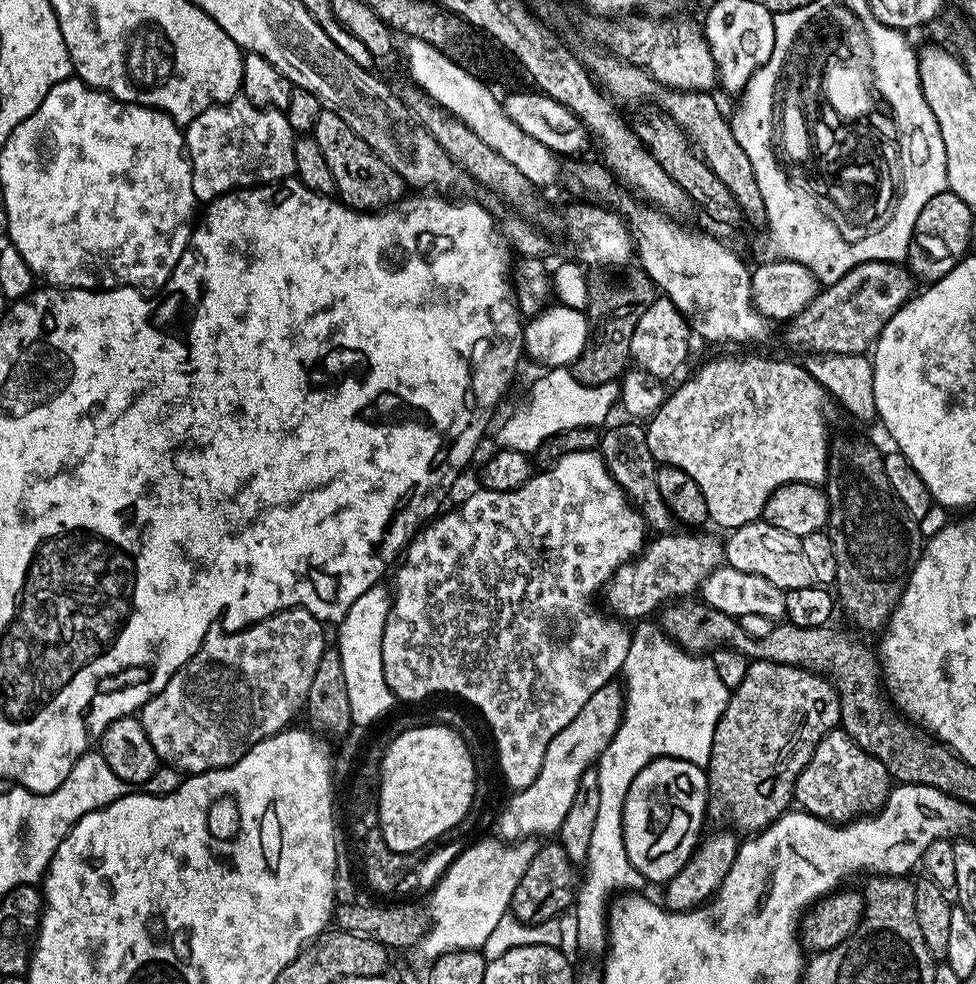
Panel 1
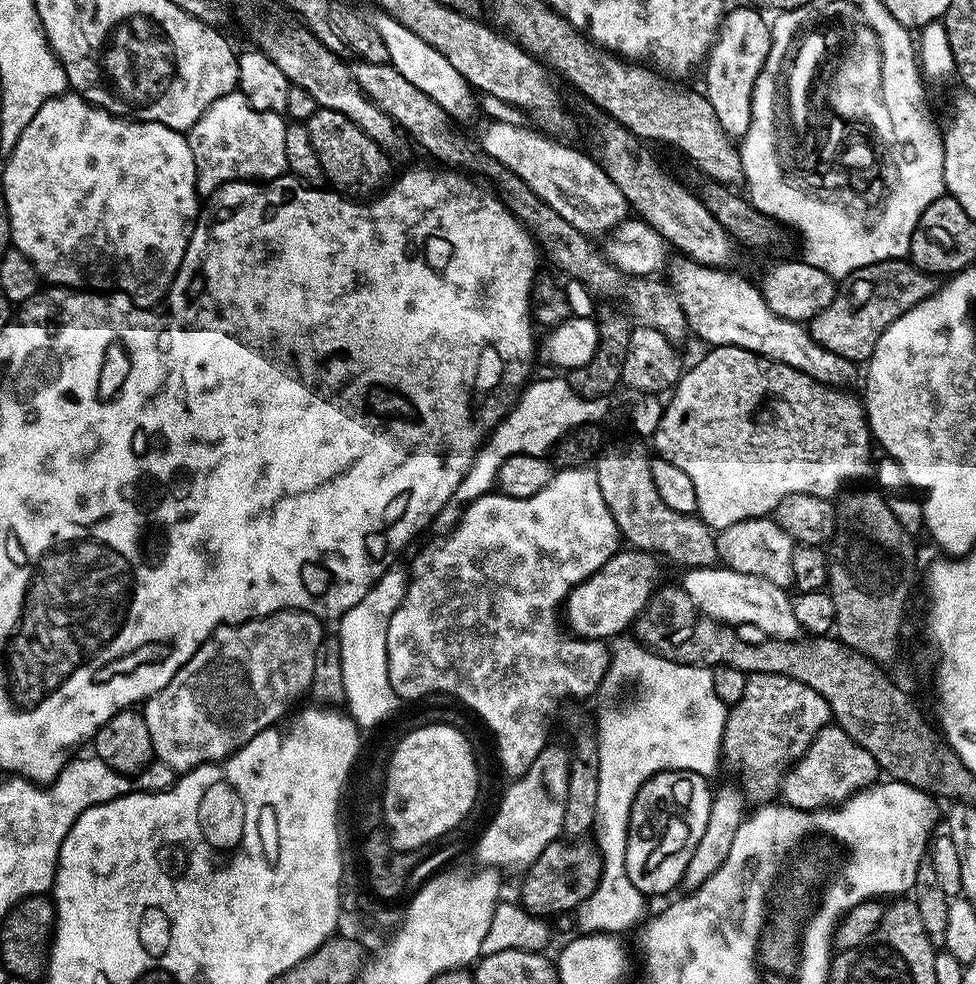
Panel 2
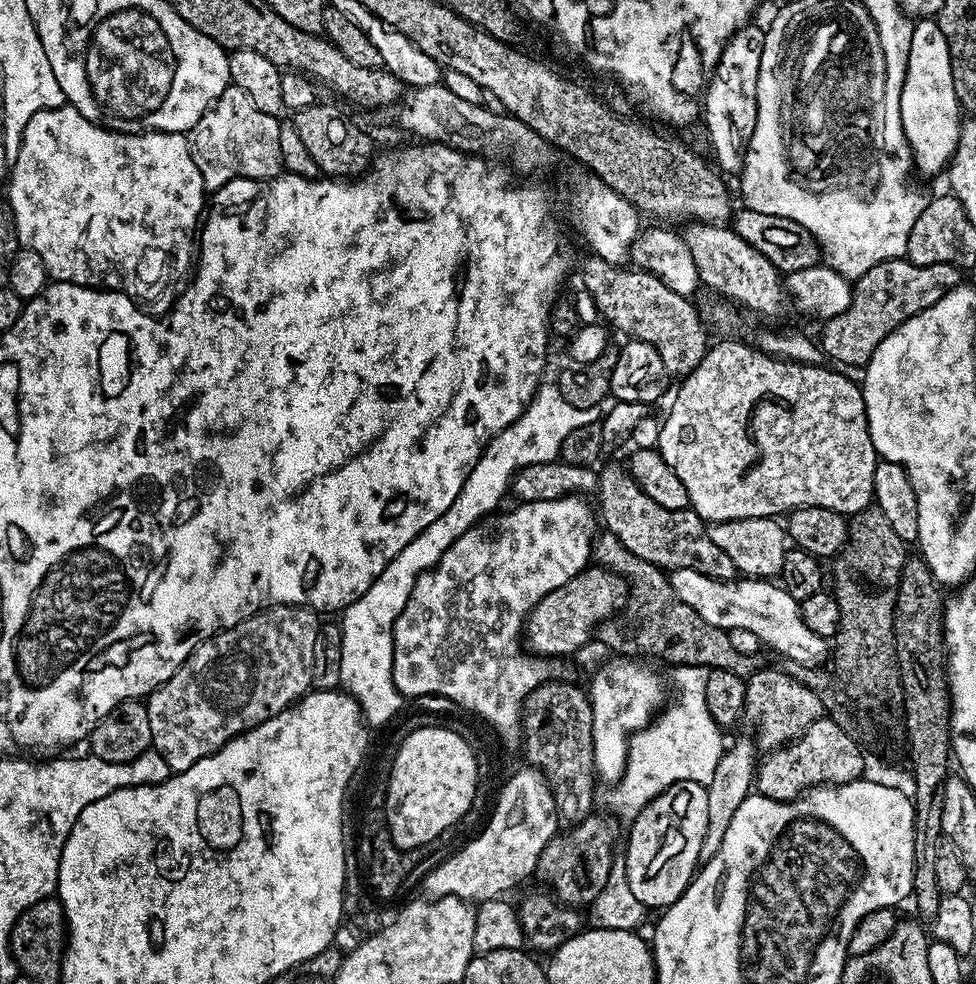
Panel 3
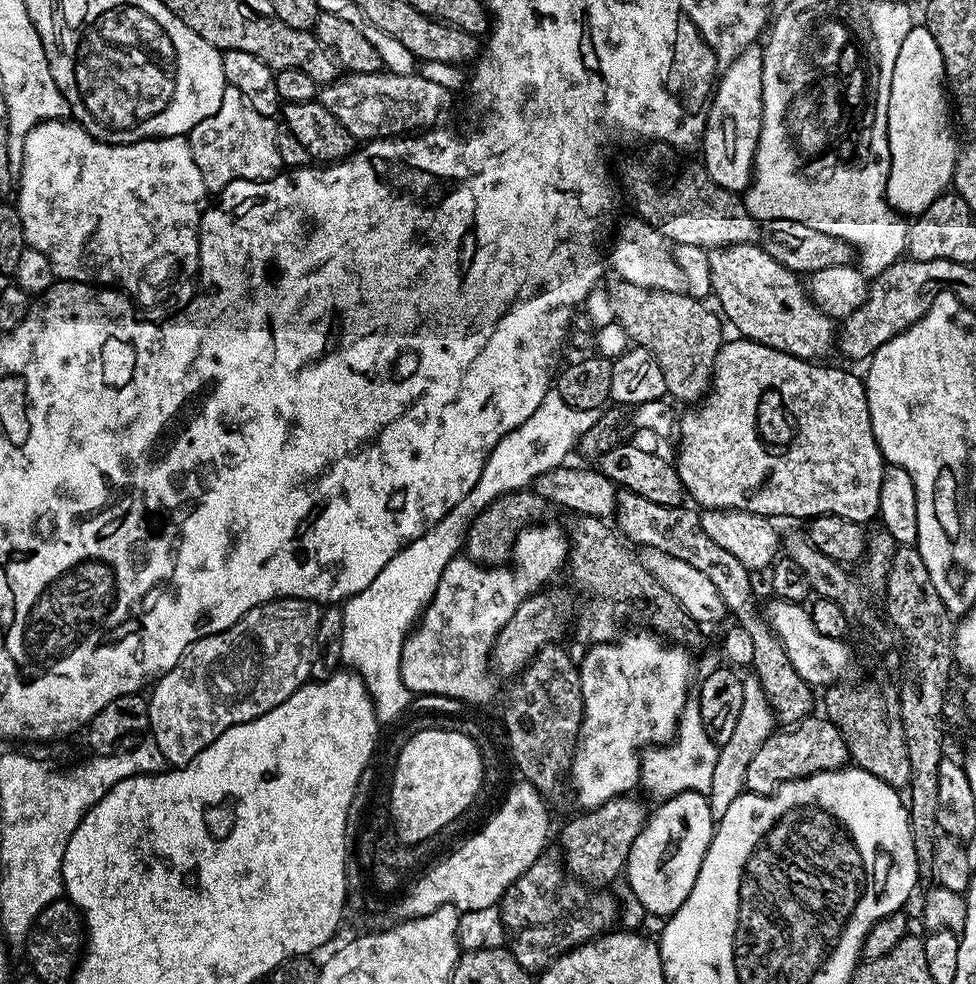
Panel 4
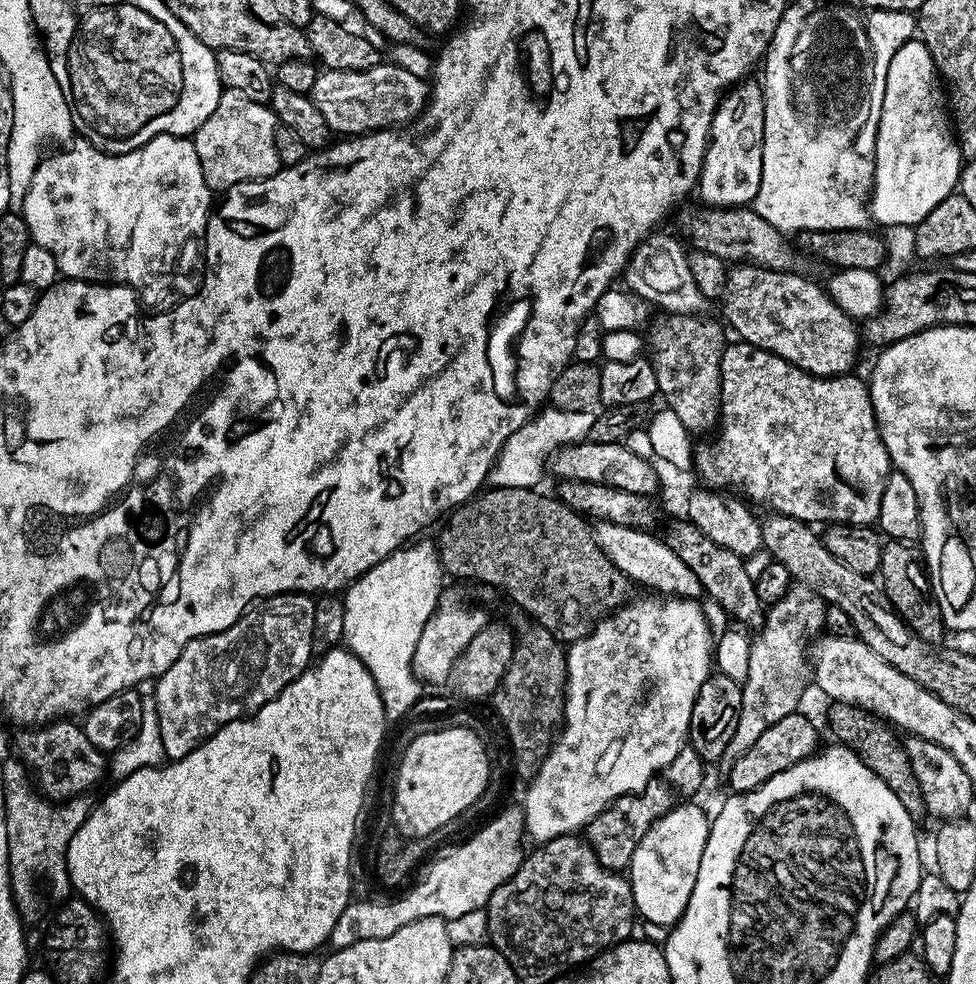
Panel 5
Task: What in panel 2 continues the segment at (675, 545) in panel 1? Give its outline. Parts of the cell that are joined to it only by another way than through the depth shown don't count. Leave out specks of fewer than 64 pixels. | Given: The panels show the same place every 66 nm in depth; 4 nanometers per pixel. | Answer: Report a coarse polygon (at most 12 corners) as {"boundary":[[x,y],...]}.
{"boundary":[[617,551],[562,605],[573,637],[629,631],[661,583],[661,561]]}

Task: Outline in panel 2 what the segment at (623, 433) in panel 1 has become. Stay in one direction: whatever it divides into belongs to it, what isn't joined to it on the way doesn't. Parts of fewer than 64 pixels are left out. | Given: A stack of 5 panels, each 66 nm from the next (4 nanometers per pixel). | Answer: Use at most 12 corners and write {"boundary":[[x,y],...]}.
{"boundary":[[641,441],[601,449],[602,498],[633,549],[719,561],[713,529],[662,502]]}

